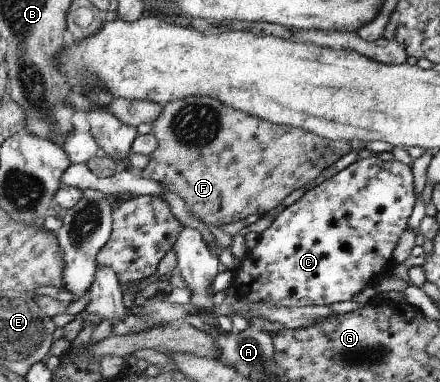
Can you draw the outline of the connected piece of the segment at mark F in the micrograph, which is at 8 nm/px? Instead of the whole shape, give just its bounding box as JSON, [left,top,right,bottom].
[139,96,352,227]

